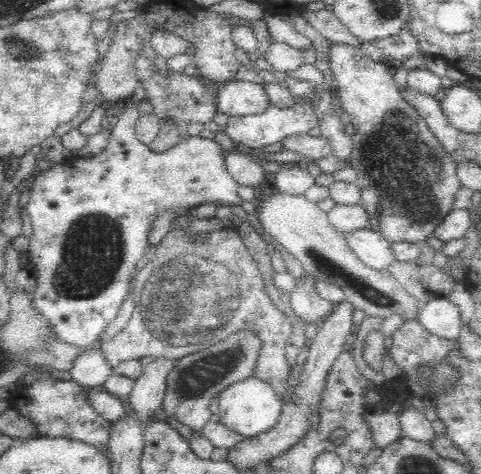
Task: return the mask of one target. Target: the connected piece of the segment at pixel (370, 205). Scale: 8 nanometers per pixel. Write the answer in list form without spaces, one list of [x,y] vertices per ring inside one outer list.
[[[332,43],[328,51],[328,62],[330,65],[330,70],[332,71],[332,79],[334,84],[338,86],[338,94],[341,99],[341,104],[351,118],[351,125],[354,127],[354,134],[352,137],[352,152],[350,154],[350,165],[357,172],[357,185],[361,187],[361,197],[357,204],[363,205],[368,213],[368,216],[372,219],[372,210],[374,212],[380,212],[380,214],[388,214],[394,218],[394,224],[392,226],[400,226],[400,228],[374,228],[374,224],[370,224],[370,228],[380,232],[383,237],[388,240],[389,243],[392,242],[413,242],[419,243],[427,238],[434,237],[434,232],[436,228],[442,224],[446,218],[446,215],[453,209],[452,203],[454,202],[454,197],[461,184],[457,177],[457,164],[452,157],[444,150],[442,143],[432,134],[432,131],[428,128],[426,121],[423,116],[419,115],[419,112],[412,108],[407,100],[404,100],[399,88],[394,81],[395,67],[391,68],[387,66],[384,62],[374,61],[370,57],[362,54],[360,48],[352,47],[350,45],[343,45],[340,43]]]

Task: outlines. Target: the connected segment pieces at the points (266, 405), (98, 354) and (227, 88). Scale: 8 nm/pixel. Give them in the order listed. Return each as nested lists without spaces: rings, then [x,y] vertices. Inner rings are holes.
[[[254,376],[233,382],[218,394],[220,413],[218,422],[244,438],[254,438],[267,433],[278,424],[282,412],[282,399],[272,385]]]
[[[83,349],[69,368],[71,380],[81,387],[102,388],[104,381],[113,373],[101,349]]]
[[[244,80],[224,83],[216,102],[217,110],[229,117],[259,115],[270,104],[264,86]]]

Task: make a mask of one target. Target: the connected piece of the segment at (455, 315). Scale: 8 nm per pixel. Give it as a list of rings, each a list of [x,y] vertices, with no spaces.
[[[435,298],[420,303],[417,320],[434,336],[456,339],[462,330],[461,311],[448,298]]]

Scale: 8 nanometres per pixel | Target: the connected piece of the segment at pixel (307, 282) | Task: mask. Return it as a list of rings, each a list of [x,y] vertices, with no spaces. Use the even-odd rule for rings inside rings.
[[[307,274],[301,281],[296,281],[295,287],[291,291],[290,304],[299,320],[302,322],[322,322],[334,308],[335,303],[326,300],[316,292],[315,276]]]

